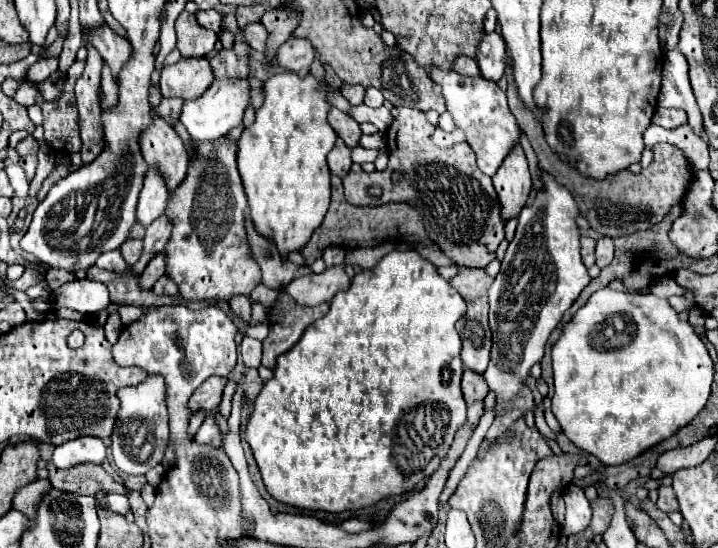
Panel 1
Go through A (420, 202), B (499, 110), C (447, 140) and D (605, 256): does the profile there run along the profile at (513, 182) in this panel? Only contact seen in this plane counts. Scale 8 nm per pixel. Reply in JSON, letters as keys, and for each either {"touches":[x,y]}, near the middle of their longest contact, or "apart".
{"A":{"touches":[499,199]},"B":{"touches":[504,159]},"C":"apart","D":"apart"}

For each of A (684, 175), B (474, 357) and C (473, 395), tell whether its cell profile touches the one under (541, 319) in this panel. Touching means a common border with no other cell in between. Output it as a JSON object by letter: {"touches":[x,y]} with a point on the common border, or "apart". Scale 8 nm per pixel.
{"A":{"touches":[574,197]},"B":{"touches":[489,325]},"C":{"touches":[485,381]}}

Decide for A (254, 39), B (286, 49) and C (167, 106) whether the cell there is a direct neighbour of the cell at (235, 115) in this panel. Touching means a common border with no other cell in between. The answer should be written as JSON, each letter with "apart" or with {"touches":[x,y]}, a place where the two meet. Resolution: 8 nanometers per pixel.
{"A":"apart","B":"apart","C":{"touches":[181,110]}}

